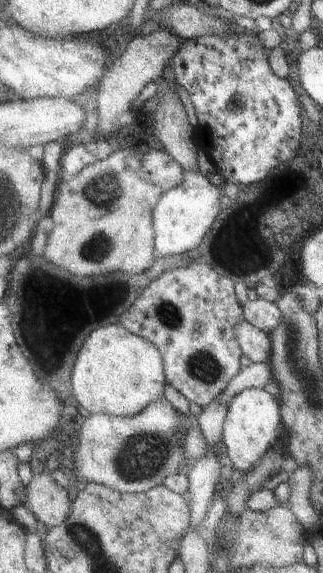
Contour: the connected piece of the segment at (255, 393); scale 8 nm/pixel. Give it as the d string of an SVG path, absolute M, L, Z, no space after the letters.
M253 387L233 397L224 422L222 442L226 444L226 454L235 468L250 471L275 446L275 442L282 439L279 436L283 422L281 411L279 398L262 388Z

